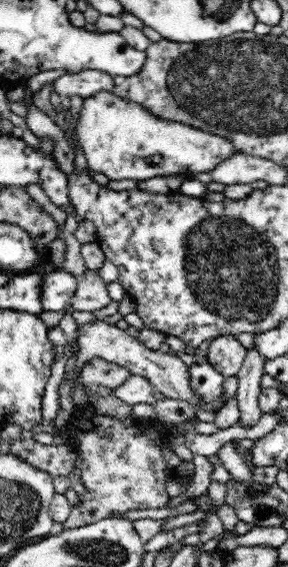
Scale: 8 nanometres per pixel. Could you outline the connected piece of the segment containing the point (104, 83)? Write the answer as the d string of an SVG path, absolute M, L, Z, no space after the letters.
M83 70L79 73L64 73L54 81L54 99L62 96L86 98L100 91L113 92L115 79L111 74L99 70Z

